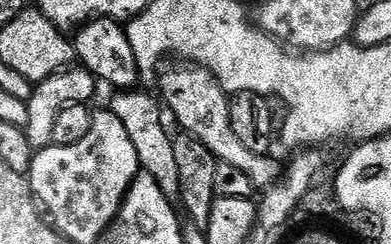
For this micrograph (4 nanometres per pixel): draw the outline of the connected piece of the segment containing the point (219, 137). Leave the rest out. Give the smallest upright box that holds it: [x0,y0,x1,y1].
[157,62,284,189]

